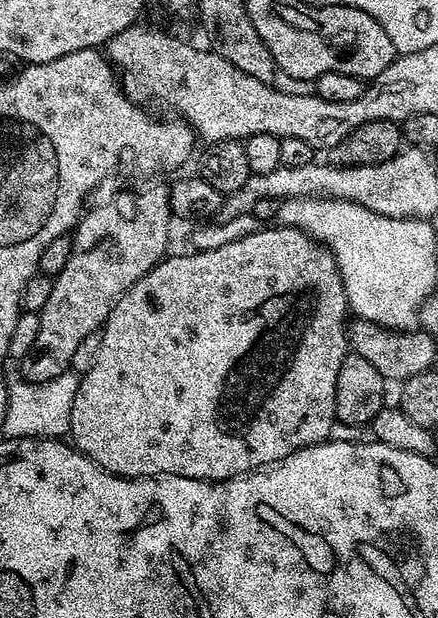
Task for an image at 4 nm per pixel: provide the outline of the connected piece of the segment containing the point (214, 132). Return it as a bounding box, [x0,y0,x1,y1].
[106,24,422,150]

